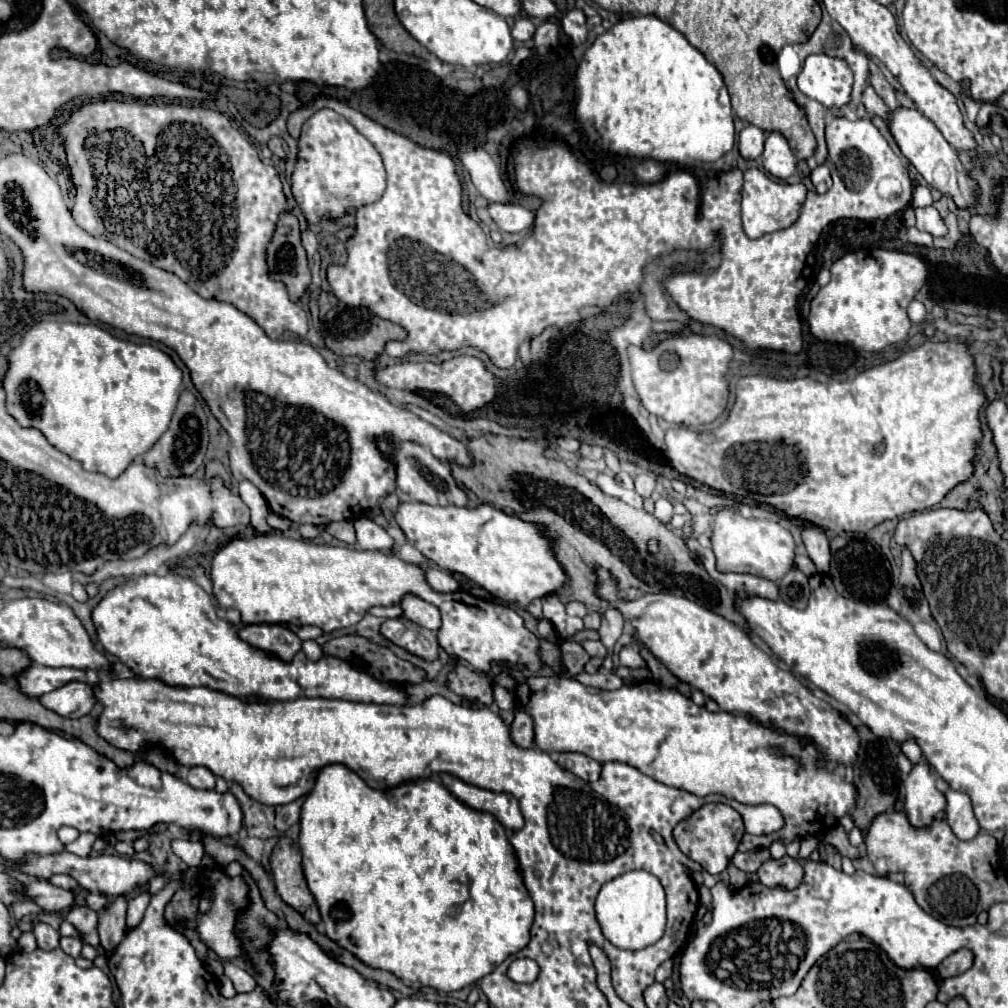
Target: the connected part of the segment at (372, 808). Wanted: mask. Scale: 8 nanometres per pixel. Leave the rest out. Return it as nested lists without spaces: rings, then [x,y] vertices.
[[[329,764],[319,770],[317,782],[313,790],[307,794],[301,808],[301,832],[299,832],[299,848],[303,854],[303,870],[313,892],[323,922],[325,932],[331,940],[335,940],[341,948],[355,954],[359,960],[369,964],[371,968],[393,972],[407,984],[423,984],[443,992],[461,990],[489,972],[493,972],[509,954],[519,952],[529,942],[529,930],[533,924],[533,900],[523,884],[523,876],[519,870],[519,860],[505,836],[505,828],[499,824],[495,816],[489,812],[479,812],[461,800],[457,800],[439,780],[409,780],[395,788],[375,790],[367,786],[355,772],[351,772],[343,764]]]

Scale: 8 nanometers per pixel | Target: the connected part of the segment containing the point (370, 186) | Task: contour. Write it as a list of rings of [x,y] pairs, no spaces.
[[[323,108],[319,112],[315,112],[301,130],[301,138],[299,138],[299,160],[293,172],[293,194],[295,200],[299,202],[305,218],[309,224],[317,224],[325,214],[339,218],[343,212],[347,210],[355,210],[363,204],[371,204],[377,202],[385,192],[385,168],[381,162],[379,152],[375,150],[375,146],[361,136],[343,116],[339,116],[337,112]]]

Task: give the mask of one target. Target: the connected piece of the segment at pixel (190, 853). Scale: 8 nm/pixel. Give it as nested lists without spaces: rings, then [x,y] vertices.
[[[173,840],[173,852],[187,862],[187,866],[199,866],[205,854],[203,844],[199,840]]]

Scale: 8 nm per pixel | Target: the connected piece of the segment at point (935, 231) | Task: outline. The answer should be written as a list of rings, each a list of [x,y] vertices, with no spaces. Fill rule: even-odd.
[[[935,206],[919,208],[919,210],[915,210],[915,214],[917,214],[917,228],[919,230],[929,232],[931,236],[939,236],[939,238],[947,236],[947,226]]]

